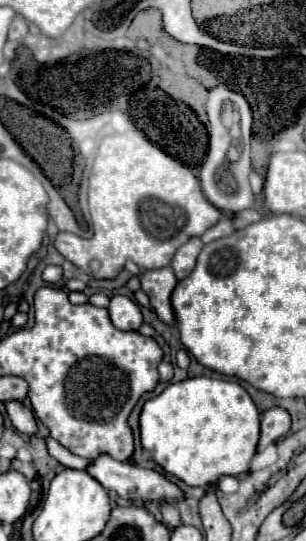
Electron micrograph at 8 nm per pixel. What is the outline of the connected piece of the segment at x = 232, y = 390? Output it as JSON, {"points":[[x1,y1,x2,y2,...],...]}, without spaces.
{"points":[[193,377,179,383,169,383,159,395,143,403,139,415,141,445,153,455,153,461,163,467,163,471,175,475,185,485,207,487,221,475,241,475,247,473,249,461,255,455,255,443,259,441,259,411,249,397,249,393,235,381]]}

